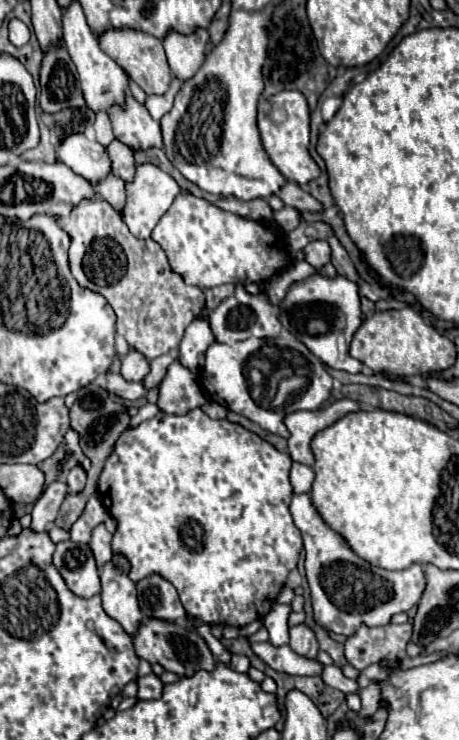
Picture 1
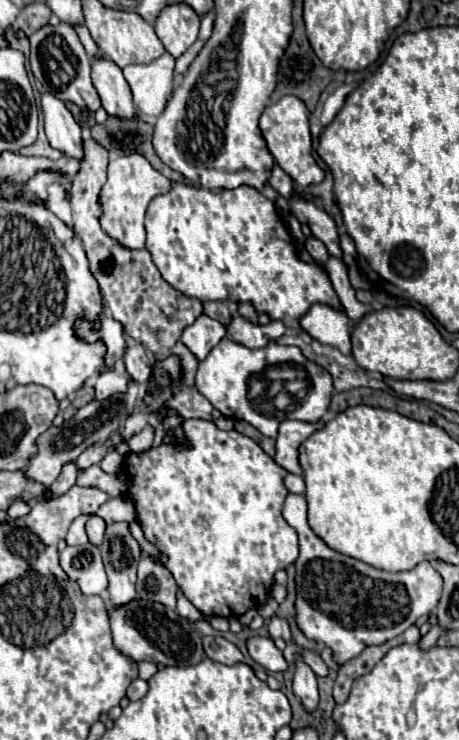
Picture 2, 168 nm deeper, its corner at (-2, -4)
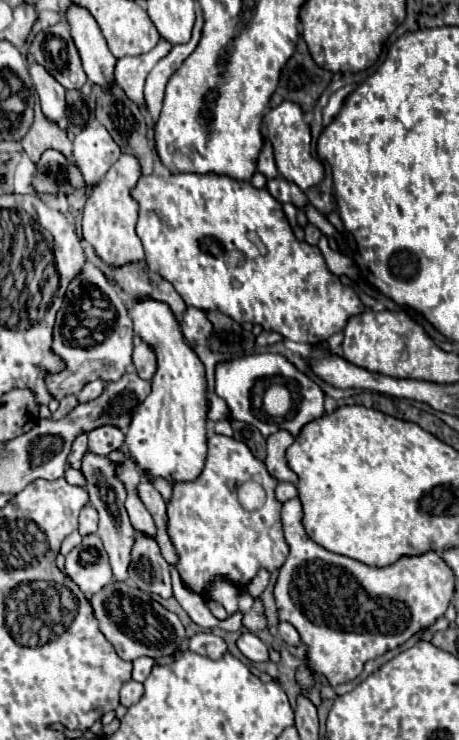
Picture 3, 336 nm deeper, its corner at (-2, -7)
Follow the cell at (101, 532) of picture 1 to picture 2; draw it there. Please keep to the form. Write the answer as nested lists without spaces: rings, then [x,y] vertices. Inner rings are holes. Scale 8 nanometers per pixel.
[[[92,515],[90,521],[86,523],[86,533],[92,545],[100,547],[100,541],[104,541],[104,531],[106,531],[106,523],[104,519],[100,519],[98,515]]]

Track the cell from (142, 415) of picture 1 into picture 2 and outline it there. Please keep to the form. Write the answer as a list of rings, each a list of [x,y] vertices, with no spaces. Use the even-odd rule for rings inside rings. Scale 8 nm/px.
[[[146,425],[140,433],[132,435],[128,439],[128,447],[134,451],[134,453],[142,453],[146,449],[150,449],[154,443],[154,427],[152,425]]]

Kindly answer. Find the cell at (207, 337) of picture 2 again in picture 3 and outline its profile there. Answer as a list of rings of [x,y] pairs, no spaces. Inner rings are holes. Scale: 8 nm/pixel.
[[[188,306],[184,310],[180,326],[182,326],[182,334],[188,342],[206,340],[212,334],[212,324],[206,318],[206,312],[198,310],[198,308],[192,308],[192,306]]]

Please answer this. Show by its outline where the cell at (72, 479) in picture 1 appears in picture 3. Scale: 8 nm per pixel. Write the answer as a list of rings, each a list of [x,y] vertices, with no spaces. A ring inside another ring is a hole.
[[[110,424],[108,426],[100,426],[100,428],[94,428],[88,434],[88,450],[94,452],[94,454],[108,456],[112,450],[122,448],[122,444],[124,444],[122,430],[120,428],[112,428]]]

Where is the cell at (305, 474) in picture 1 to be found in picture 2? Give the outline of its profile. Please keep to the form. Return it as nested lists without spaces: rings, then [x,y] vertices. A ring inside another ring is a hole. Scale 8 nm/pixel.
[[[288,473],[286,479],[284,479],[284,485],[288,487],[290,493],[296,493],[296,495],[302,495],[302,493],[306,491],[306,483],[304,483],[304,479],[302,479],[300,475],[292,475],[292,473]]]

